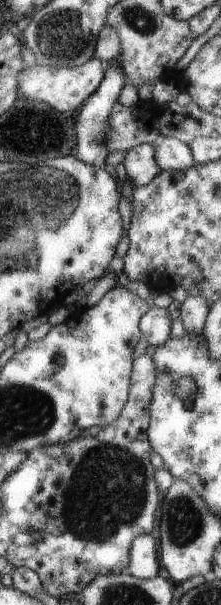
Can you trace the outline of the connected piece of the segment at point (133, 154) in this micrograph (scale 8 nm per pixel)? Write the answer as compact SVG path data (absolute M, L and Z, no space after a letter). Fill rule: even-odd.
M142 143L131 148L121 162L133 190L146 186L160 171L155 161L155 144Z

